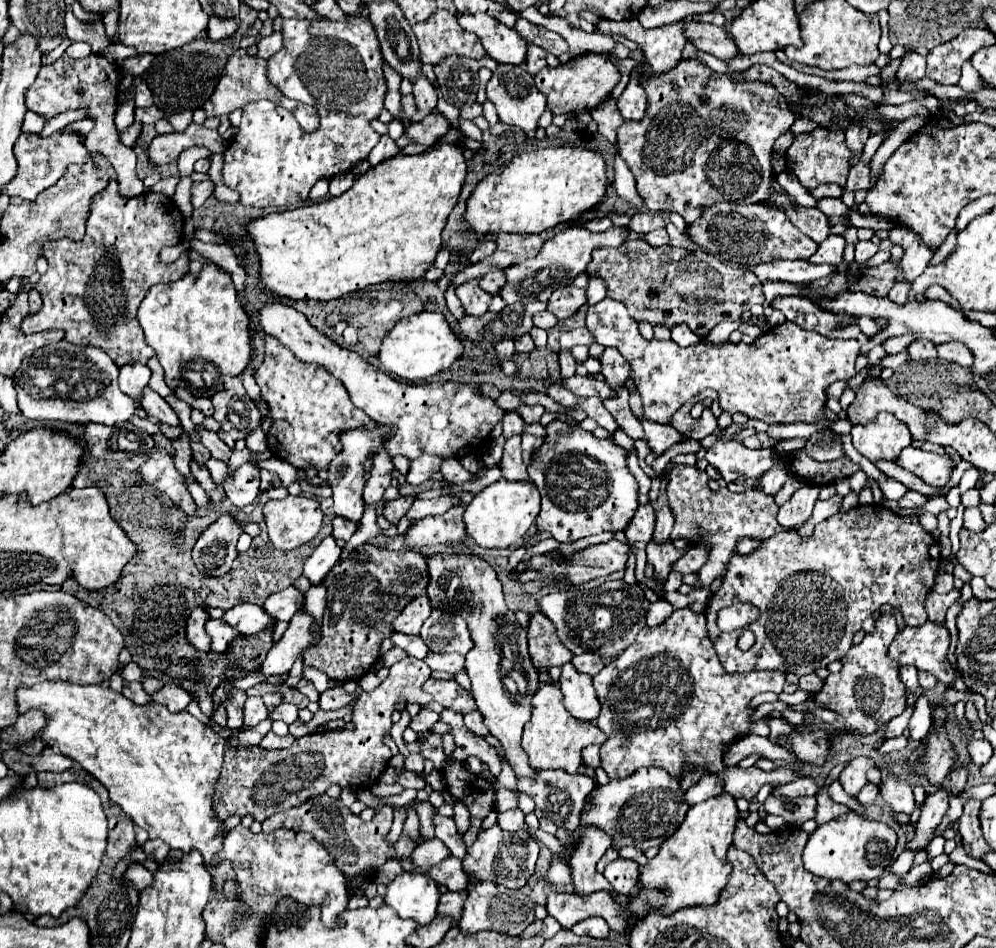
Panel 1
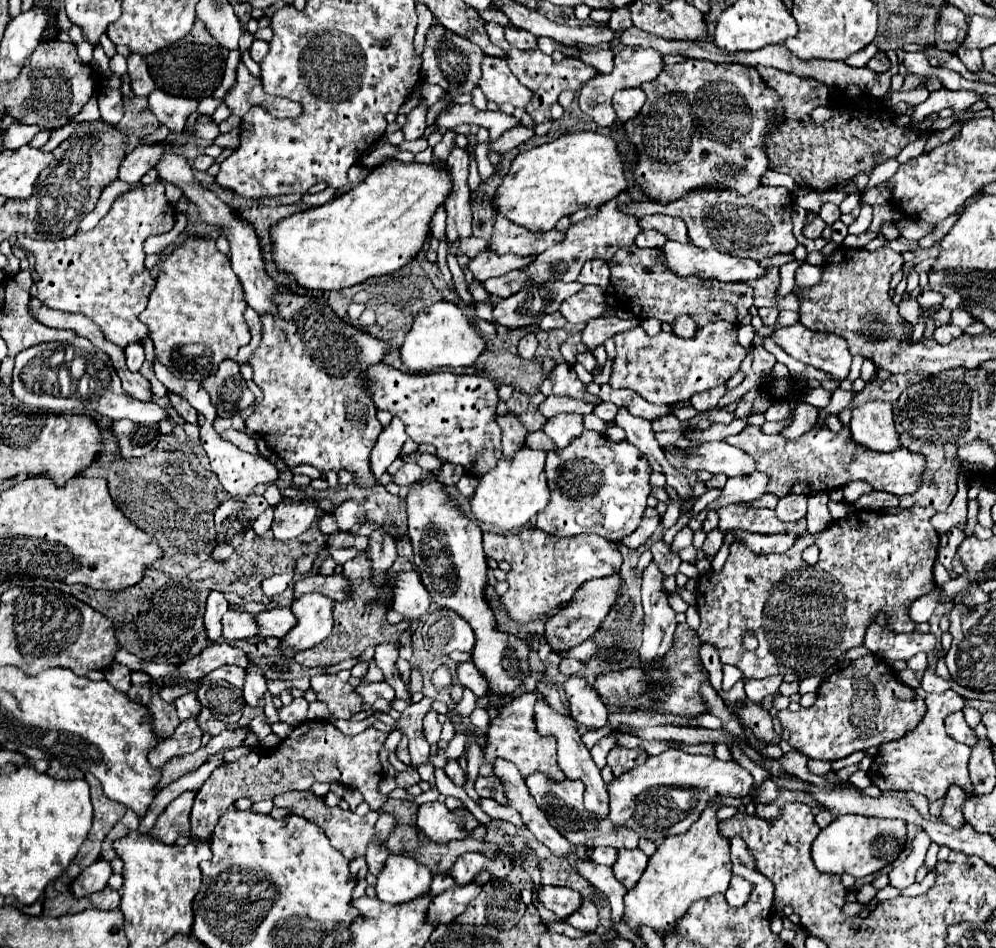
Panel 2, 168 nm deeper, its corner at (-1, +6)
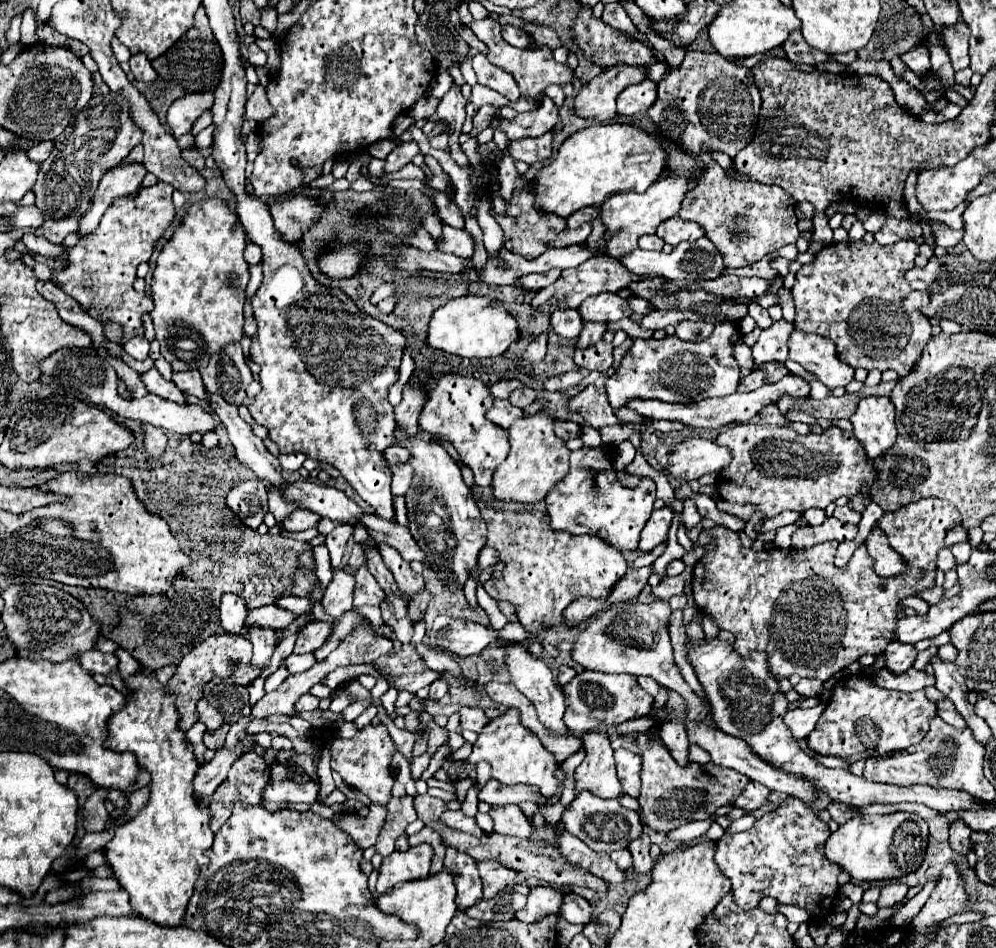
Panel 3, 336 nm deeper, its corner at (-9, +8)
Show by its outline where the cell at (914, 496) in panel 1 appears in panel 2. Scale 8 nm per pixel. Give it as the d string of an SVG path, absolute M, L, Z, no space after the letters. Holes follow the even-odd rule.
M872 491L866 495L860 495L860 499L856 499L854 503L856 509L866 509L866 511L878 511L884 507L898 507L898 497L894 497L892 493L880 493L880 491Z

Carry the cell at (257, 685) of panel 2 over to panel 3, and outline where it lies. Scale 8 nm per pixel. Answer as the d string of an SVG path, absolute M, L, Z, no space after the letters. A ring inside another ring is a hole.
M254 629L254 631L250 631L248 639L254 645L252 667L256 667L256 669L262 671L270 663L272 655L274 655L274 649L276 649L274 631L272 629Z

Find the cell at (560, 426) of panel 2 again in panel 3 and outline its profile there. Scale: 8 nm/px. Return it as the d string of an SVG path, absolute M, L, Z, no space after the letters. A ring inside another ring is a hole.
M580 425L580 431L582 431L580 439L584 441L584 445L590 445L590 447L602 445L602 439L600 439L598 429L594 429L594 427L590 427L590 425Z

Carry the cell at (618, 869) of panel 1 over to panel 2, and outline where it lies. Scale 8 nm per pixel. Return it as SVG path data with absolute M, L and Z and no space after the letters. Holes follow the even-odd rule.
M620 849L618 861L614 865L614 875L626 889L632 889L642 877L646 863L648 857L640 849Z

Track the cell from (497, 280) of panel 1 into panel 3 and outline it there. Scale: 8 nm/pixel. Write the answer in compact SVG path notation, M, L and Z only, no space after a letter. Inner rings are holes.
M558 269L546 271L546 273L528 273L528 275L522 275L516 279L516 287L524 289L524 291L538 291L542 287L552 285L558 277L560 277Z

